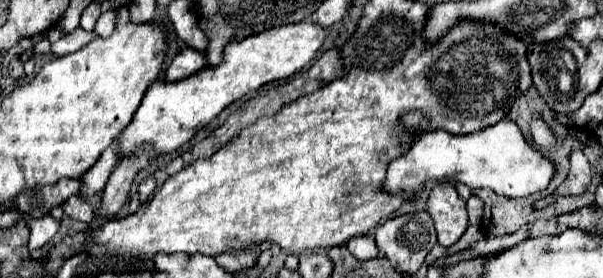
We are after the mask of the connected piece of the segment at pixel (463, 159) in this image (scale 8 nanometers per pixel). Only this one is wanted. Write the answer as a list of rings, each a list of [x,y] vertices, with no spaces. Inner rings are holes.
[[[509,117],[499,123],[481,129],[473,135],[449,135],[447,131],[423,133],[403,157],[389,163],[385,191],[389,193],[415,193],[417,197],[427,181],[451,181],[465,183],[469,189],[487,187],[497,195],[505,197],[529,197],[535,195],[551,183],[557,173],[553,159],[533,149],[523,137],[521,129]]]

